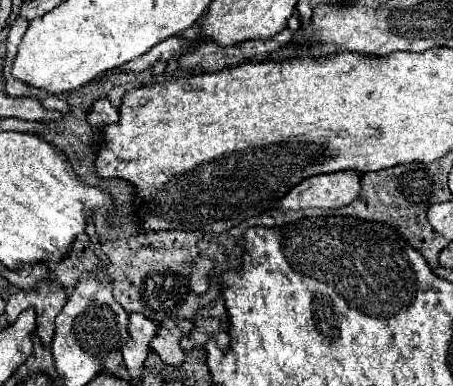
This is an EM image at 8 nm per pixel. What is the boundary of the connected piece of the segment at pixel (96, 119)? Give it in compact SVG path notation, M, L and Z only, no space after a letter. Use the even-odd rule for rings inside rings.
M98 100L94 106L92 106L92 110L90 110L90 114L88 114L88 122L94 126L94 128L98 128L98 130L102 130L102 126L108 126L108 124L114 124L114 122L118 122L118 110L110 104L110 100Z

